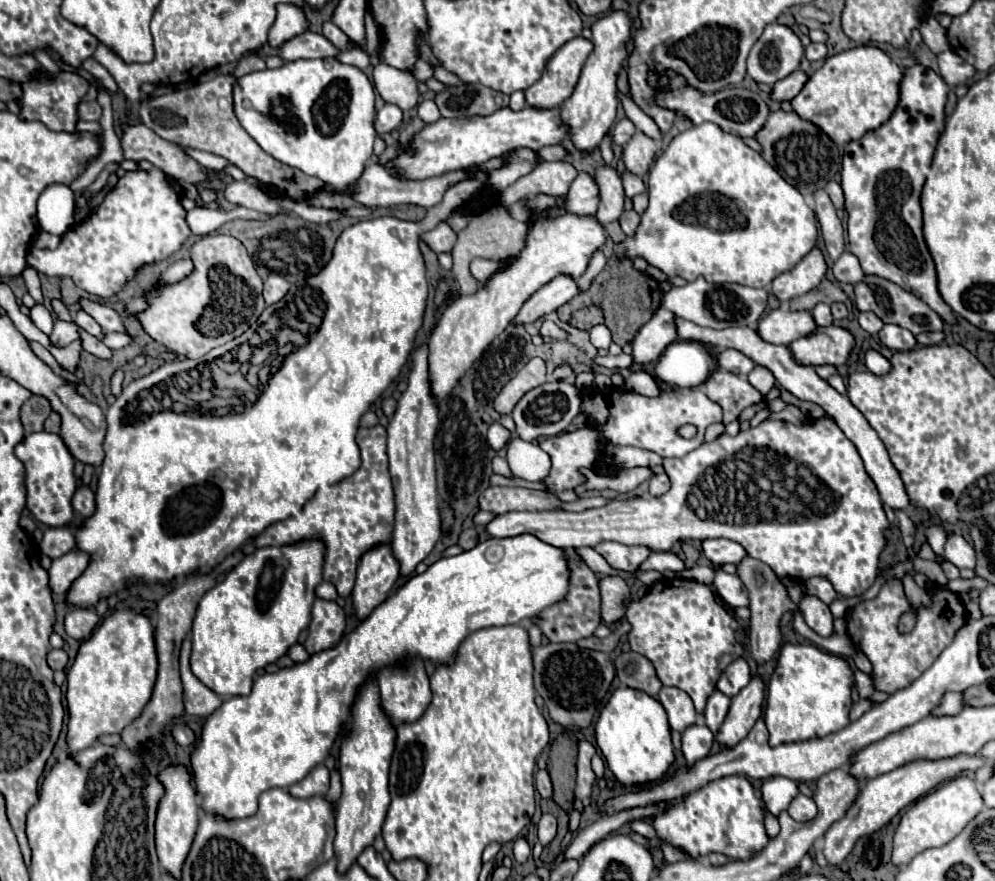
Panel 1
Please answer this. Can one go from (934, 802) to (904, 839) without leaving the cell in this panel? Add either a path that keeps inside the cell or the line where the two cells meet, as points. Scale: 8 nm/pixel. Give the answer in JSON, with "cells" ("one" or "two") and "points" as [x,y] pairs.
{"cells":"one","points":[[913,817],[913,836]]}

